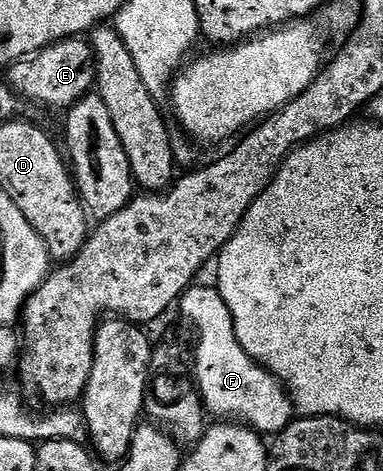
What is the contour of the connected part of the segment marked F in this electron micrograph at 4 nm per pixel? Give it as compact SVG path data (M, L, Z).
M201 282L195 283L183 292L180 301L181 307L183 318L194 327L194 332L198 335L198 345L192 348L192 372L195 377L198 375L196 386L200 391L207 413L214 418L225 418L230 422L244 424L259 434L285 433L286 427L290 425L291 419L295 415L294 405L291 404L282 381L277 380L262 365L257 364L244 350L244 346L240 346L240 342L236 338L234 319L217 287L210 285L209 288L208 285L201 284Z

